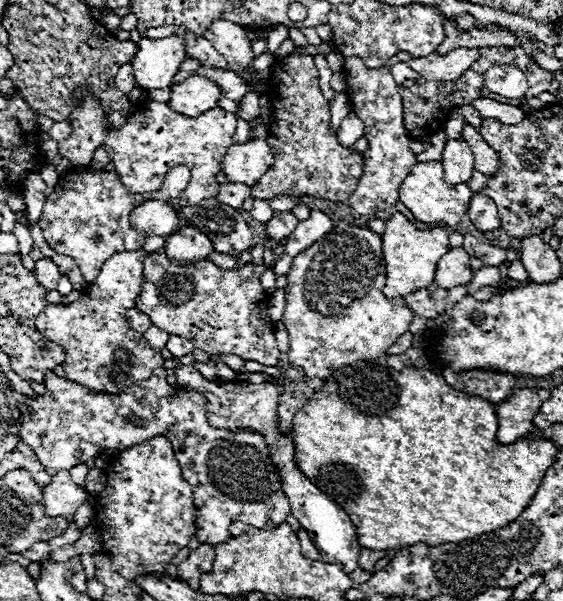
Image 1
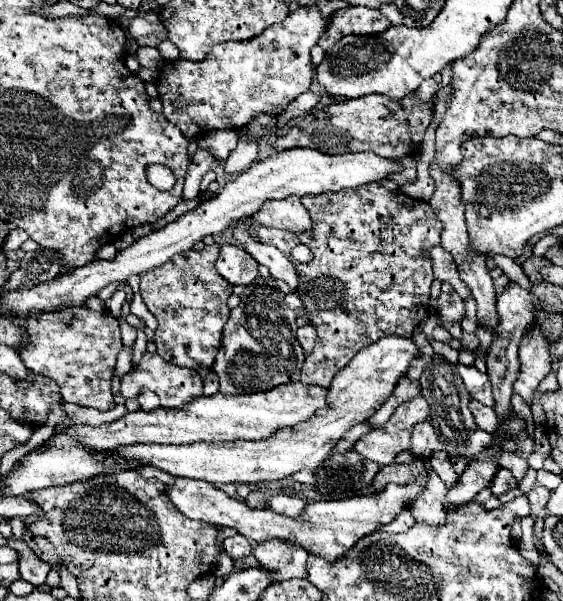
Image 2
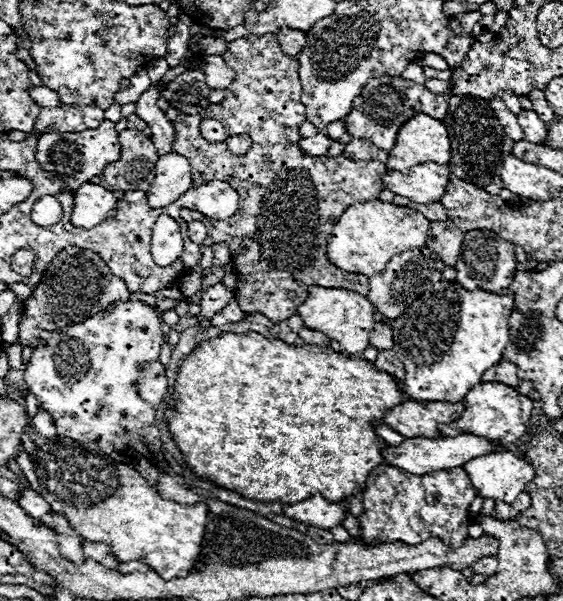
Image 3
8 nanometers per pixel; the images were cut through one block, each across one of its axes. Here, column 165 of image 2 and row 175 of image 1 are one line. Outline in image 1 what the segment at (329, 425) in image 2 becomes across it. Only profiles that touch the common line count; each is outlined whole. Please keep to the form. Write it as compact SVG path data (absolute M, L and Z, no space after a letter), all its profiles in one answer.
M446 140L442 152L442 166L448 184L468 182L474 170L474 154L462 140Z

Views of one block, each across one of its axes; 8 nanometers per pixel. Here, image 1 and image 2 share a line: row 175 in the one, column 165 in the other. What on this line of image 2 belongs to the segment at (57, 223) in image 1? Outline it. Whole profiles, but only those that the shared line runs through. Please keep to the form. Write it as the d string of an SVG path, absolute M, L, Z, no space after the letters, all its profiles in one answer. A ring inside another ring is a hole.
M308 6L252 40L214 46L202 62L164 62L158 76L162 114L192 138L210 130L238 130L260 114L284 112L292 100L310 90L310 50L324 30L318 6ZM152 164L148 168L148 182L152 186L156 186L158 190L170 190L174 186L174 176L172 170L168 170L168 166L160 166L160 164Z

